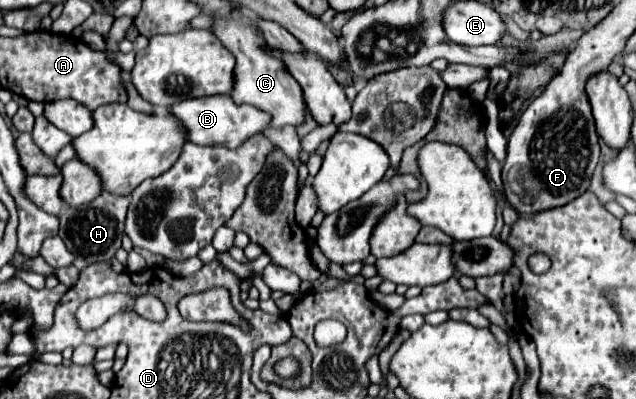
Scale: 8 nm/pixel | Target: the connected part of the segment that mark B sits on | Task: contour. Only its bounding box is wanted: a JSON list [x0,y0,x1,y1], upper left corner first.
[170,94,270,148]

